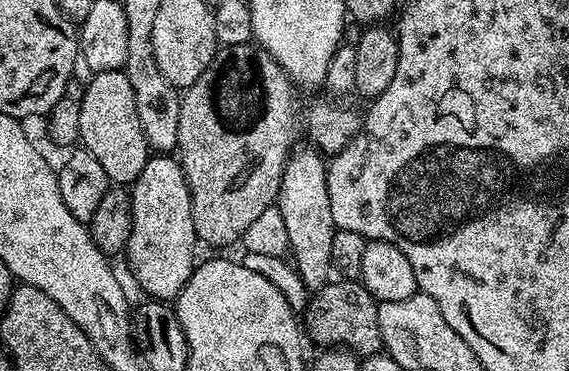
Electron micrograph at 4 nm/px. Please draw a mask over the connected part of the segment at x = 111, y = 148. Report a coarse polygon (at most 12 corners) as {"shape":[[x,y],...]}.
{"shape":[[125,71],[82,88],[78,140],[111,185],[152,153]]}

